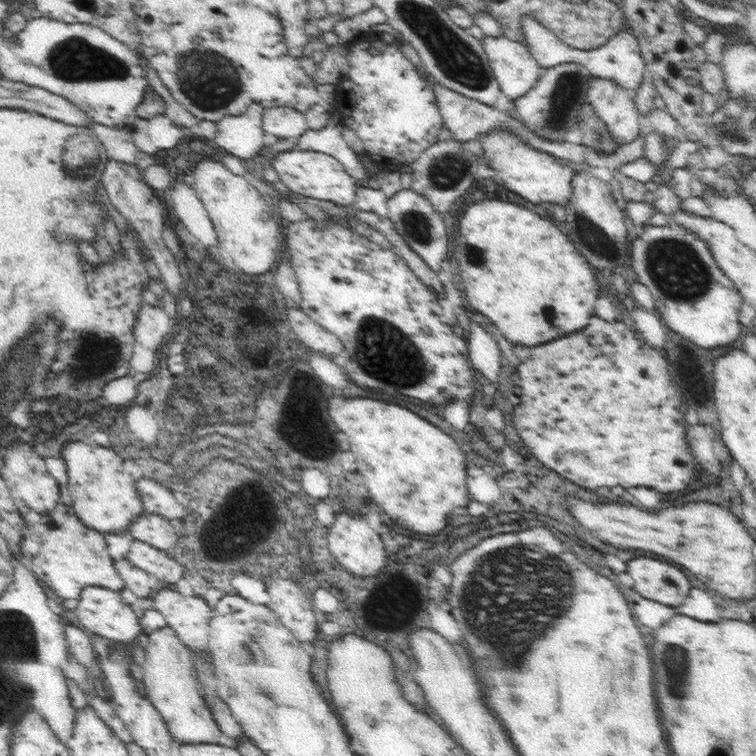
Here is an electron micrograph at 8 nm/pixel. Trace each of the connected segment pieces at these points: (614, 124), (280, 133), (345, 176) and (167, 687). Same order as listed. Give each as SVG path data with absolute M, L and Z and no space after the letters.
M592 76L586 101L604 121L616 144L633 141L640 133L642 116L631 92L613 80Z
M266 106L261 125L266 134L279 139L296 140L309 129L301 112L285 106Z
M293 149L280 152L272 160L279 180L293 193L318 200L327 200L342 207L354 207L358 181L350 176L338 160L323 152Z
M170 628L156 630L148 636L146 662L141 673L148 701L160 713L176 745L182 744L218 744L224 735L206 708L202 696L198 696L200 683L192 672L190 650L182 646L176 634Z

